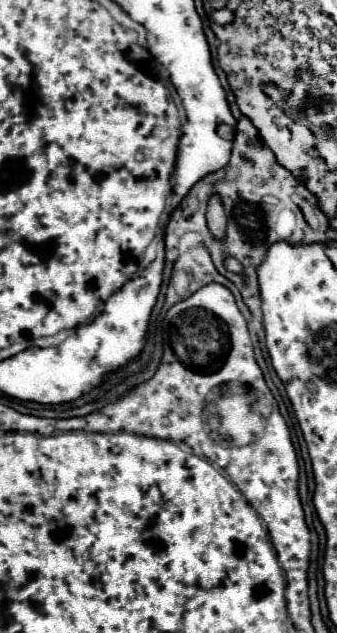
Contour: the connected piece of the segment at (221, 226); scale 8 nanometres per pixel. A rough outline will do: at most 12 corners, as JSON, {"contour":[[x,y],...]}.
{"contour":[[218,196],[210,198],[206,218],[216,240],[226,238],[226,214]]}

